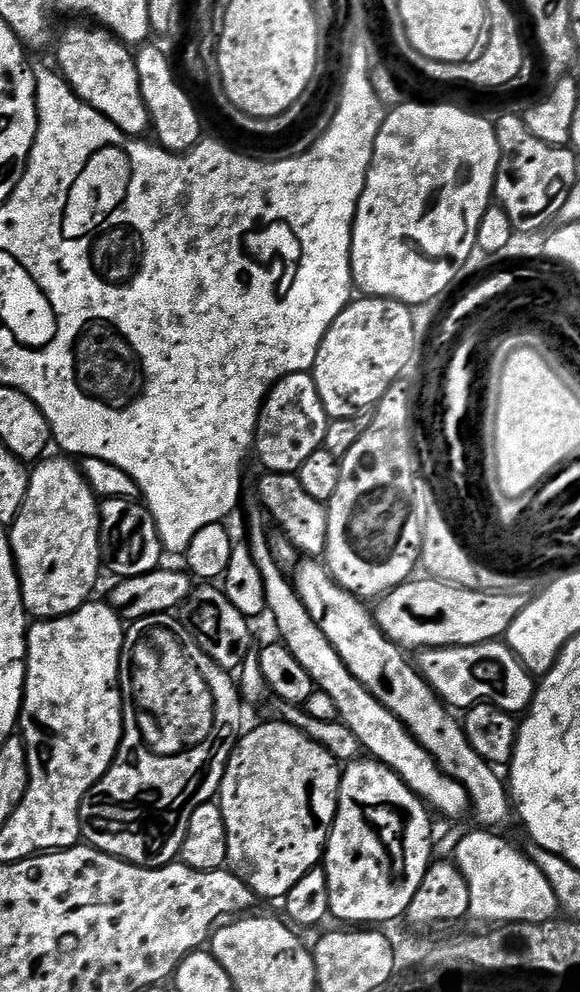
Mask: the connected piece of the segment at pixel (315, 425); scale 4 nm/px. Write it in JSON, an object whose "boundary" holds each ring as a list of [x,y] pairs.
{"boundary":[[[311,372],[290,374],[279,380],[265,398],[256,427],[255,459],[265,464],[268,472],[299,473],[302,462],[324,447],[328,415],[318,398]]]}

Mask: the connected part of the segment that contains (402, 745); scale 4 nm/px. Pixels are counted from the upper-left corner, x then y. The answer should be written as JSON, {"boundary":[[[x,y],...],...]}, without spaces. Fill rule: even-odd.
{"boundary":[[[245,495],[241,499],[241,511],[246,516],[248,526],[248,540],[246,546],[254,558],[258,572],[262,574],[263,586],[266,590],[267,611],[273,616],[279,639],[285,648],[290,650],[294,658],[301,663],[302,668],[310,674],[313,685],[321,692],[332,698],[341,721],[359,740],[361,747],[373,759],[394,770],[408,789],[419,796],[431,809],[435,808],[448,818],[460,818],[471,809],[471,800],[468,792],[457,780],[450,779],[437,766],[437,762],[421,744],[408,732],[408,728],[384,706],[353,675],[347,670],[342,658],[334,646],[330,645],[322,630],[310,618],[296,589],[276,564],[274,552],[270,546],[266,510],[257,495]]]}

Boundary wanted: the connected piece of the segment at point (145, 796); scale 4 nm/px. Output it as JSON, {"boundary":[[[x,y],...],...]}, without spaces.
{"boundary":[[[161,614],[159,616],[143,616],[140,620],[131,621],[130,624],[131,632],[130,636],[136,639],[136,645],[131,645],[130,648],[130,660],[132,656],[132,696],[130,692],[130,700],[136,703],[136,728],[129,727],[127,731],[124,733],[124,737],[120,739],[120,749],[116,752],[116,757],[114,758],[114,762],[108,768],[108,772],[105,774],[101,780],[99,780],[87,794],[84,796],[84,801],[82,802],[82,806],[80,807],[80,835],[83,837],[85,841],[91,847],[97,848],[98,850],[102,850],[106,854],[110,854],[111,856],[117,856],[120,860],[125,860],[126,862],[130,862],[131,864],[137,864],[139,868],[161,868],[162,866],[166,866],[167,864],[173,863],[180,855],[180,847],[182,846],[182,842],[186,838],[186,830],[190,826],[190,814],[194,814],[194,810],[198,806],[202,806],[203,804],[215,801],[217,799],[220,783],[222,782],[222,778],[224,777],[224,771],[226,770],[226,766],[228,765],[228,759],[232,757],[232,752],[236,749],[236,742],[240,739],[242,735],[242,727],[240,728],[240,708],[242,709],[242,697],[238,691],[238,684],[235,679],[229,673],[225,672],[223,668],[217,666],[215,662],[212,661],[208,657],[207,654],[200,649],[200,644],[197,642],[195,635],[175,615],[172,614]]]}

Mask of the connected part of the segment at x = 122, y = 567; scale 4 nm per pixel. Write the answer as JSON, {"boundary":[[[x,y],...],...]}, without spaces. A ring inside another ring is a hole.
{"boundary":[[[108,499],[101,503],[100,551],[105,569],[120,580],[157,571],[164,558],[163,544],[153,516],[144,505],[128,499]]]}

